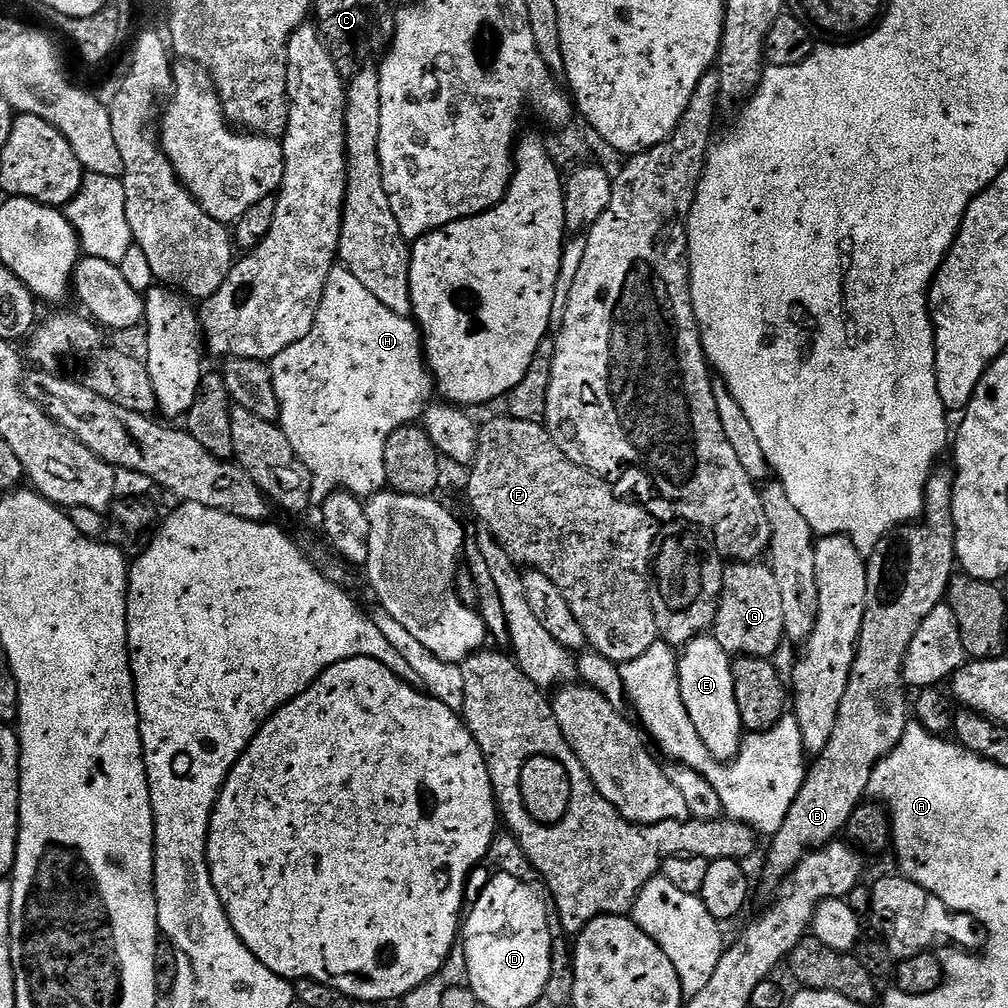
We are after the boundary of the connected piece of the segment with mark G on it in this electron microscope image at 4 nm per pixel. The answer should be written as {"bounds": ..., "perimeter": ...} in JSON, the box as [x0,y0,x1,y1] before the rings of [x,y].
{"bounds":[710,562,785,657],"perimeter":[[[732,562],[725,567],[722,594],[718,602],[718,614],[710,629],[715,636],[718,646],[726,650],[729,656],[775,657],[780,643],[785,643],[784,619],[782,618],[782,590],[778,590],[778,582],[774,578],[771,567],[764,562]]]}

